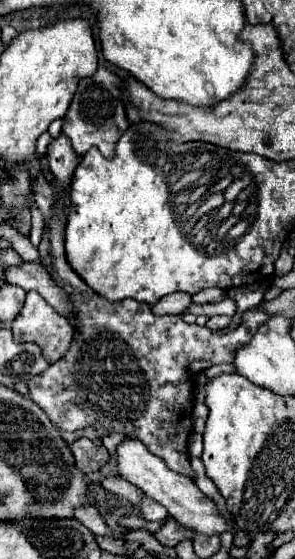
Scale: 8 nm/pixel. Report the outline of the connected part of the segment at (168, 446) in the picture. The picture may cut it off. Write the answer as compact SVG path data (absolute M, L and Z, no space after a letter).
M60 133L56 139L50 141L50 145L46 149L46 161L54 175L52 187L54 187L54 193L58 199L54 205L50 223L42 235L40 245L38 245L38 253L40 253L44 267L48 269L48 273L52 273L52 277L56 277L56 283L68 293L68 299L72 303L78 325L76 325L76 333L74 333L68 353L54 365L50 365L44 373L40 373L28 381L30 399L40 409L44 409L48 419L62 431L80 431L80 429L92 427L96 431L96 437L100 437L100 439L106 435L114 435L114 433L120 433L126 439L138 439L148 447L148 451L158 455L162 461L166 461L168 469L172 469L174 473L180 473L184 477L190 477L194 481L196 473L190 467L190 455L188 455L188 447L186 447L188 437L192 433L194 377L196 377L190 371L190 365L192 365L192 361L208 361L208 365L232 363L232 353L236 353L236 349L240 349L240 345L244 345L244 341L248 341L248 337L252 337L252 329L256 329L256 325L260 325L260 321L264 321L264 317L270 317L270 315L266 315L260 307L248 309L246 313L242 313L242 321L236 329L210 331L208 327L200 327L196 323L188 325L178 315L156 317L146 303L140 303L136 299L124 299L118 303L104 301L70 269L66 255L64 255L64 223L66 223L64 191L70 185L72 173L74 173L76 165L80 163L80 157L74 153L68 137L64 137Z

